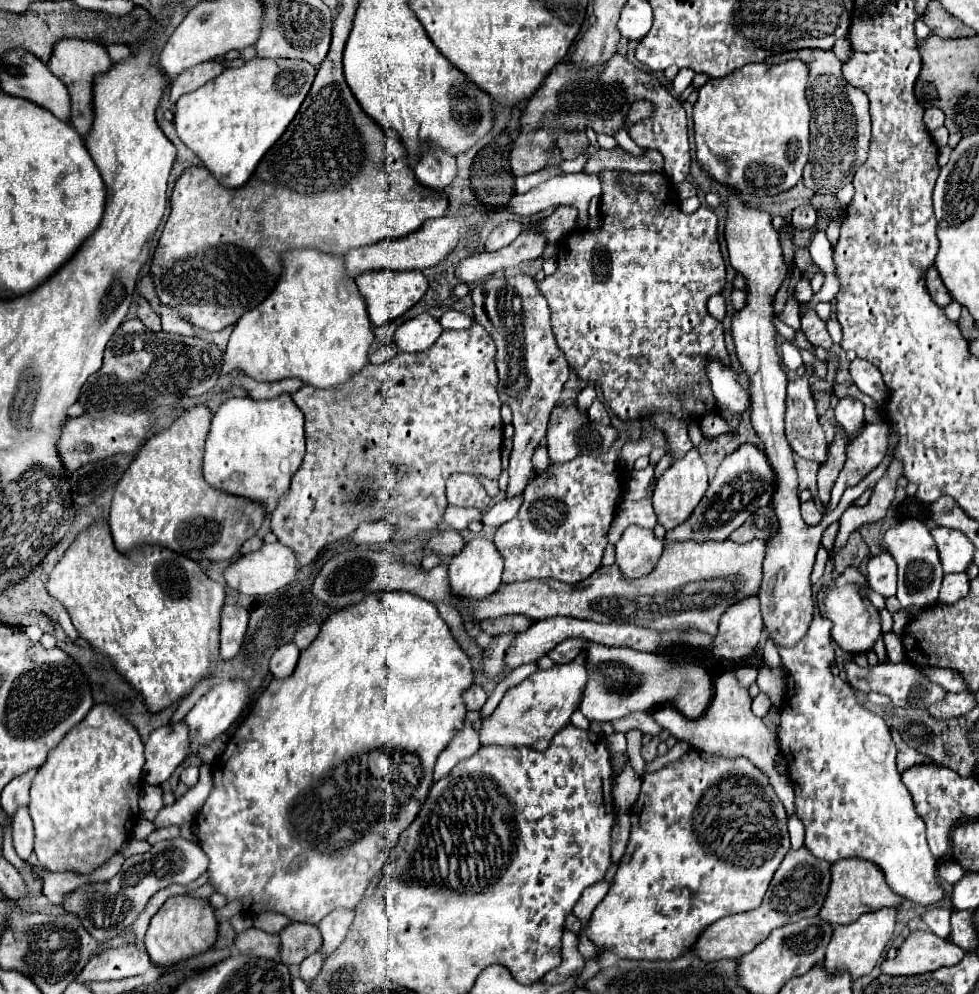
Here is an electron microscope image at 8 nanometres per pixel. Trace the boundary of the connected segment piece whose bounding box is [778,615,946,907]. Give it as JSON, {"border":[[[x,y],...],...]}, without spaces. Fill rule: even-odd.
{"border":[[[814,615],[804,639],[796,647],[780,647],[778,651],[784,669],[788,671],[788,695],[780,713],[778,739],[796,793],[796,813],[806,827],[804,845],[816,857],[832,863],[846,857],[868,859],[884,871],[886,883],[898,895],[922,907],[940,905],[946,897],[946,889],[938,879],[938,867],[926,841],[924,821],[916,813],[912,795],[906,791],[900,773],[896,771],[896,745],[890,737],[890,729],[882,717],[858,703],[854,689],[842,677],[836,677],[830,671],[834,661],[830,621],[822,615]]]}

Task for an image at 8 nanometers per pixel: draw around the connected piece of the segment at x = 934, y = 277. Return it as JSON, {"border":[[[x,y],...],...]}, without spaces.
{"border":[[[930,267],[926,273],[926,285],[928,285],[928,291],[938,307],[946,307],[948,303],[952,303],[952,297],[948,295],[948,289],[944,287],[944,283],[934,267]]]}

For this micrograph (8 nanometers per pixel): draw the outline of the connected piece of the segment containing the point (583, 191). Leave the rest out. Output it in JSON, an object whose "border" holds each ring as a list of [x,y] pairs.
{"border":[[[576,173],[576,175],[562,175],[562,177],[554,177],[546,183],[542,183],[540,187],[524,193],[524,195],[514,195],[510,199],[510,209],[520,215],[520,217],[530,217],[530,215],[536,215],[544,209],[550,209],[550,207],[560,207],[560,205],[572,205],[578,209],[578,221],[586,223],[588,221],[588,205],[592,199],[600,199],[602,197],[602,179],[600,175],[592,175],[592,173]]]}

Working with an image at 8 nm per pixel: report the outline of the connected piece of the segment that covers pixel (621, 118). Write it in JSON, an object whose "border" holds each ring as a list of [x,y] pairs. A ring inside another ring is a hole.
{"border":[[[618,51],[608,63],[604,63],[604,67],[588,67],[588,71],[580,71],[580,67],[568,67],[566,59],[550,71],[544,85],[522,107],[520,135],[510,153],[512,173],[528,175],[542,169],[550,161],[552,147],[556,147],[560,133],[586,133],[586,129],[594,129],[596,135],[614,135],[616,131],[626,129],[636,145],[658,149],[664,155],[664,171],[672,183],[682,183],[688,177],[690,143],[686,113],[680,101],[654,75],[638,69]],[[636,101],[650,101],[654,111],[648,119],[628,125],[628,107]]]}

